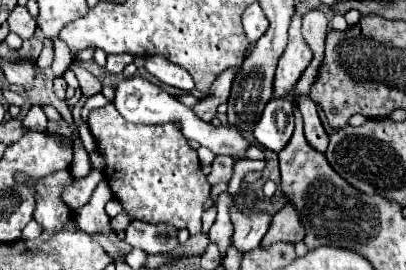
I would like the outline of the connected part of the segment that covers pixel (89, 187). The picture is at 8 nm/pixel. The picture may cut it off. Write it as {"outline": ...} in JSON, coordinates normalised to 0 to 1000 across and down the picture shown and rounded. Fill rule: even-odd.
{"outline":[[[219,644],[219,652],[200,659],[200,667],[185,667],[175,689],[160,696],[160,726],[155,726],[160,756],[175,763],[175,770],[209,763],[219,748],[229,704],[239,696],[244,667],[249,667],[249,644]]]}

